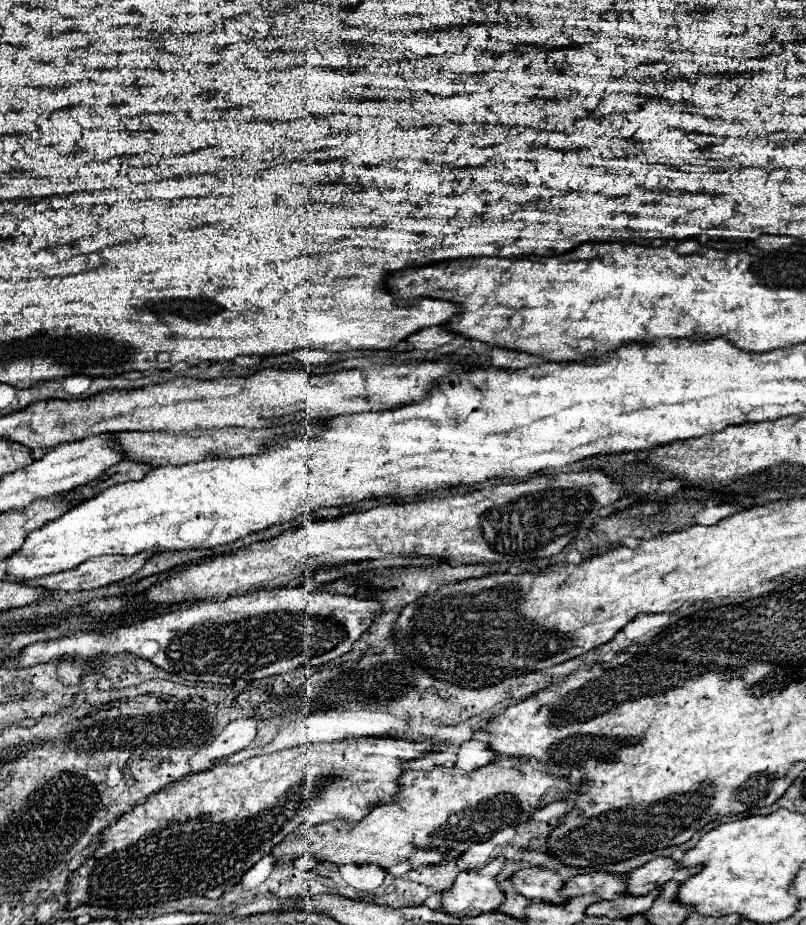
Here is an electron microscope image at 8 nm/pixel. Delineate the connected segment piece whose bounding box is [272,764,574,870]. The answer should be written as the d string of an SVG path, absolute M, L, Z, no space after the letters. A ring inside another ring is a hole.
M486 764L486 766L482 766L482 768L478 768L478 770L472 770L472 772L460 770L460 768L456 768L456 766L436 766L436 768L428 770L428 772L414 772L414 770L408 770L408 772L402 772L402 776L398 778L398 784L400 784L400 790L398 790L398 794L394 796L394 802L392 802L392 804L380 804L380 808L376 808L376 812L370 812L364 820L360 820L360 824L320 824L320 826L300 826L300 828L296 828L296 832L292 832L292 836L288 836L286 840L282 840L280 844L274 846L274 850L272 850L274 862L284 864L284 862L292 862L292 860L296 860L296 858L300 858L300 856L308 856L308 854L310 854L310 856L314 856L314 858L320 860L320 862L330 862L330 864L336 864L336 866L344 866L344 864L358 864L358 866L362 866L362 864L376 864L376 866L388 870L388 868L394 866L394 864L406 862L406 864L410 864L410 868L418 868L418 866L422 866L422 864L428 864L428 862L424 862L424 852L434 850L434 852L438 852L438 854L446 854L446 852L456 852L456 854L460 854L460 846L468 848L470 844L486 842L486 840L490 840L500 828L518 826L520 822L526 822L528 816L530 816L532 812L536 812L538 808L542 808L542 806L546 806L546 804L550 804L550 802L554 802L554 800L564 800L564 798L572 796L572 790L574 790L574 786L572 786L568 780L564 780L564 778L552 778L550 774L542 774L542 772L534 772L534 770L518 768L518 766L500 766L500 764Z

